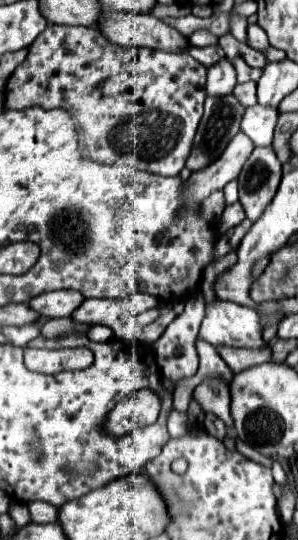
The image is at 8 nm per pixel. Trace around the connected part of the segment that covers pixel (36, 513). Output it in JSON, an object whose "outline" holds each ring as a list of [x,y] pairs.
{"outline":[[[31,502],[29,504],[29,512],[31,512],[31,520],[39,522],[39,524],[47,524],[47,522],[57,522],[59,518],[59,510],[51,508],[43,502]]]}

